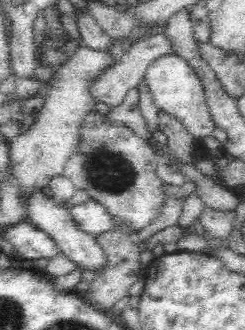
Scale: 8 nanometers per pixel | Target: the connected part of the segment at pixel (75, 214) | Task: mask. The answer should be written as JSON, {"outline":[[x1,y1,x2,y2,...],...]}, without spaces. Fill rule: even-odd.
{"outline":[[92,198,68,209,72,223,79,231,93,237,99,237,114,229,114,217,107,212,103,204]]}

